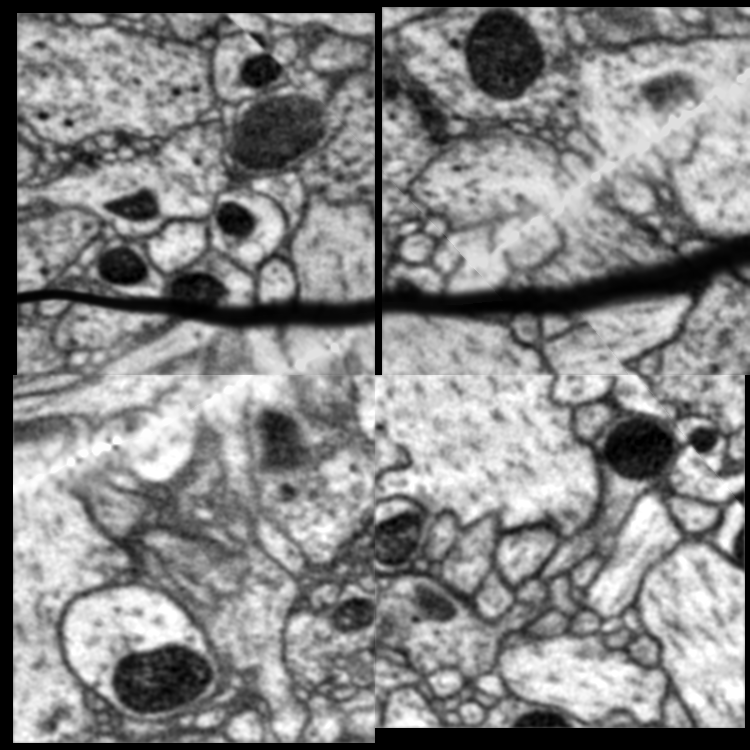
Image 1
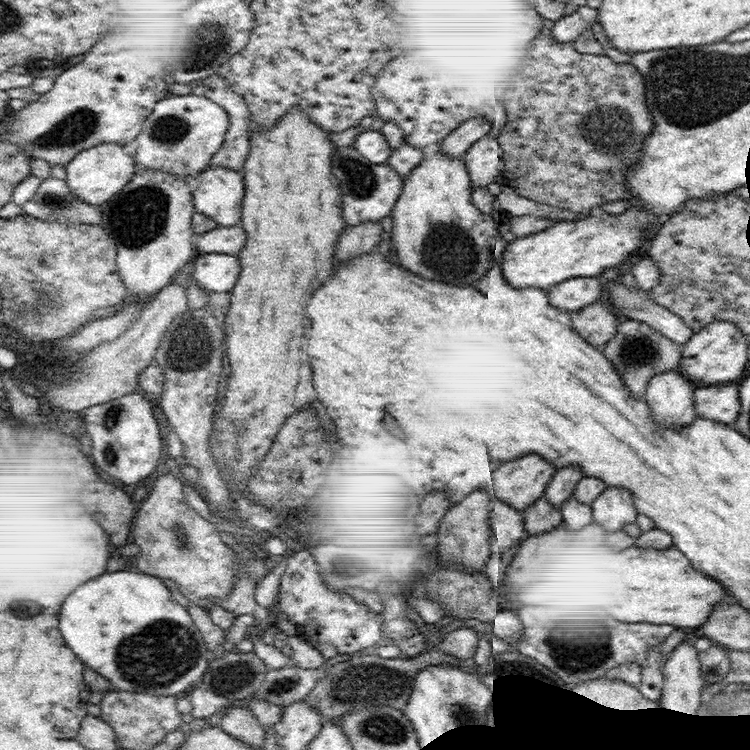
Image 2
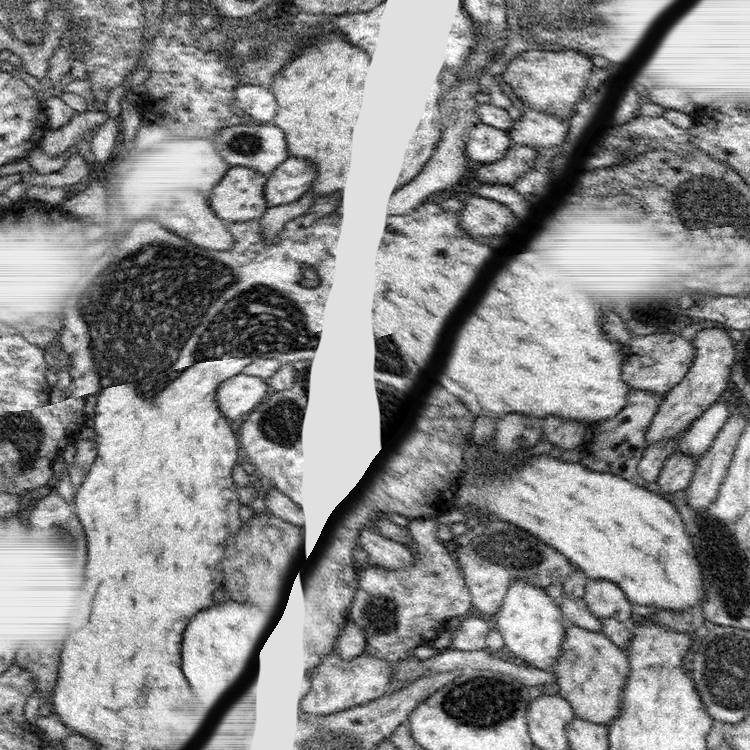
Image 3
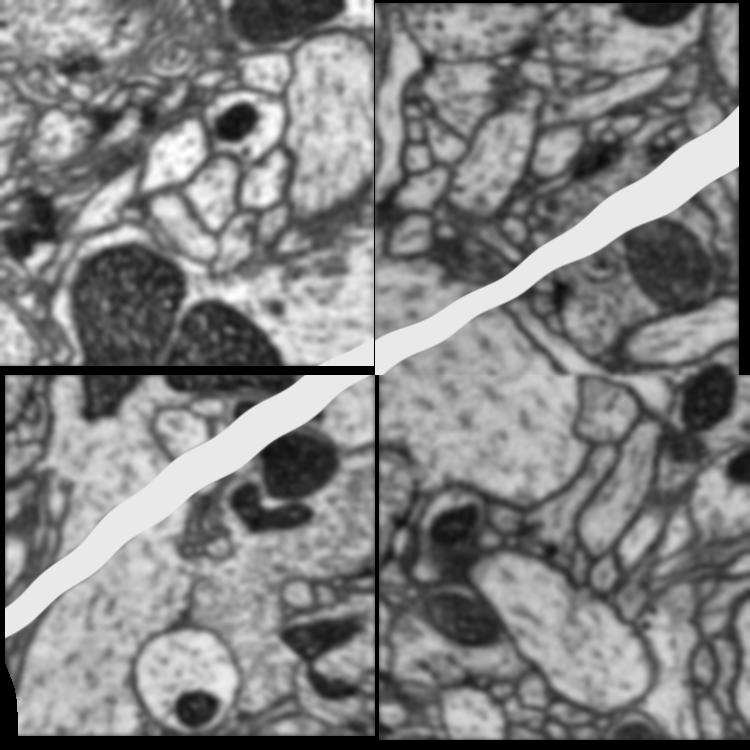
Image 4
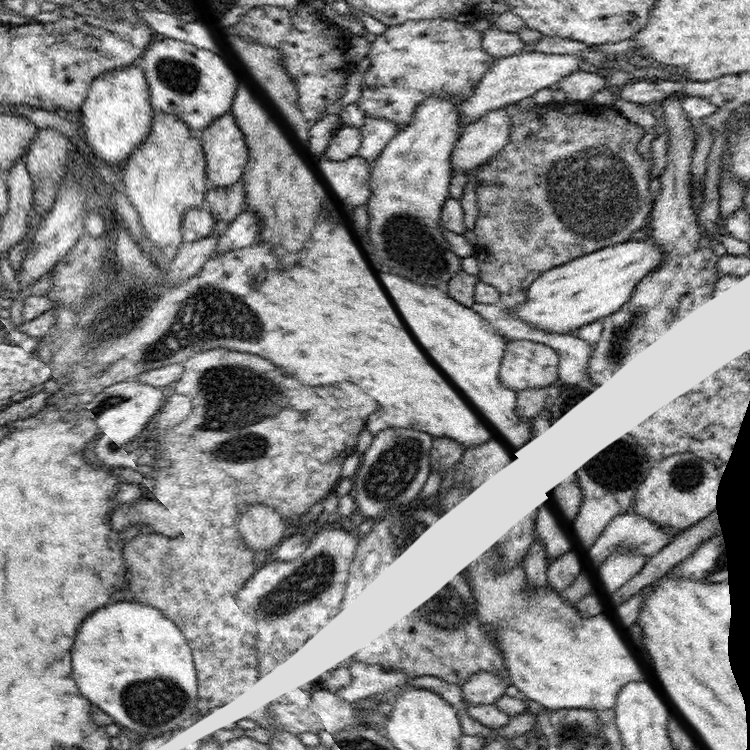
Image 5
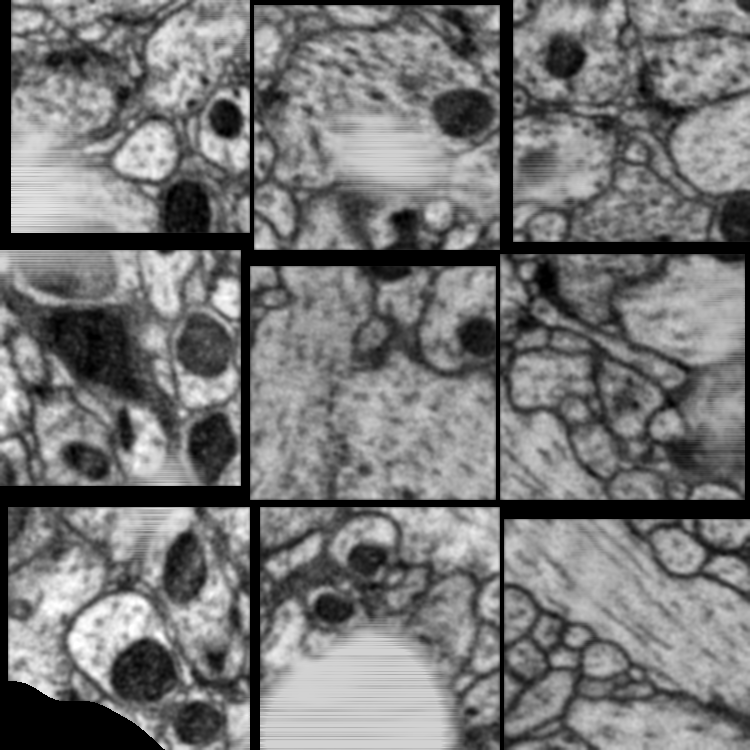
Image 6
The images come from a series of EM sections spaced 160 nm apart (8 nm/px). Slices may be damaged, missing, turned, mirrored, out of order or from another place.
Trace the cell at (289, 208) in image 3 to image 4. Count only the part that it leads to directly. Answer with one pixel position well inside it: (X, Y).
(238, 243)

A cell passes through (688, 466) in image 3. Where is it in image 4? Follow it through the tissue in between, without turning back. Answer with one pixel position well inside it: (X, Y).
(605, 576)

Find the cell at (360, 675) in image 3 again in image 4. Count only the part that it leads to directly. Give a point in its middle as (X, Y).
(300, 731)

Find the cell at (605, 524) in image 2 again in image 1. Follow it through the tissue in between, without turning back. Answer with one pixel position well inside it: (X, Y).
(649, 533)

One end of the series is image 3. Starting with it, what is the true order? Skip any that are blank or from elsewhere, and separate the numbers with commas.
3, 4, 5, 1, 2, 6

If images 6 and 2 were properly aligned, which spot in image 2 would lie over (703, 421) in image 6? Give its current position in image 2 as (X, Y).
(695, 261)

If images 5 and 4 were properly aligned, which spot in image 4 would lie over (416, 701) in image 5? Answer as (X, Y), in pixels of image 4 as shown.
(468, 711)

